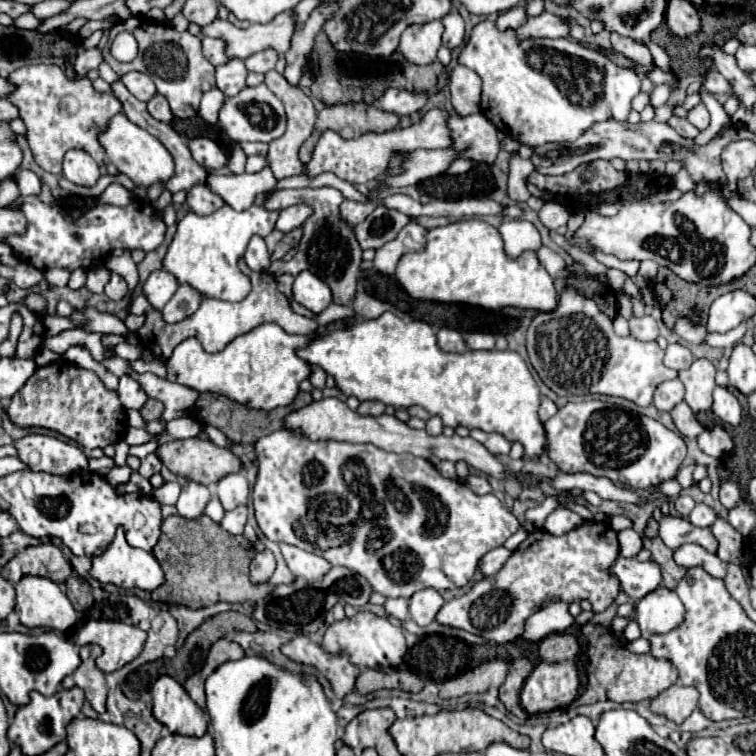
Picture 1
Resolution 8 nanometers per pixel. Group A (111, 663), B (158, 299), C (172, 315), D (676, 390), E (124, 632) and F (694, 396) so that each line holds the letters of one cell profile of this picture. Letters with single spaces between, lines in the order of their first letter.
A E
B
C
D
F

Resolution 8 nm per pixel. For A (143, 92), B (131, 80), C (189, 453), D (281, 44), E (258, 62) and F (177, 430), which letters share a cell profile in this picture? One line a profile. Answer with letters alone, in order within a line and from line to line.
A B
C
D
E
F

